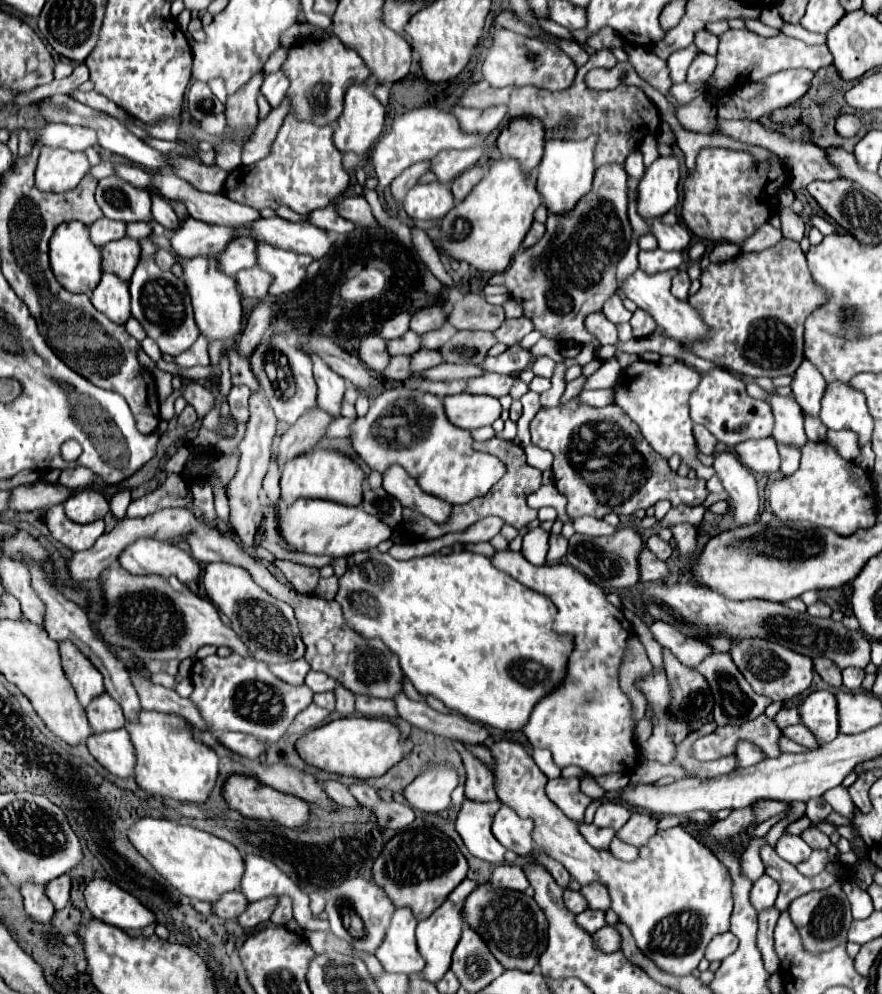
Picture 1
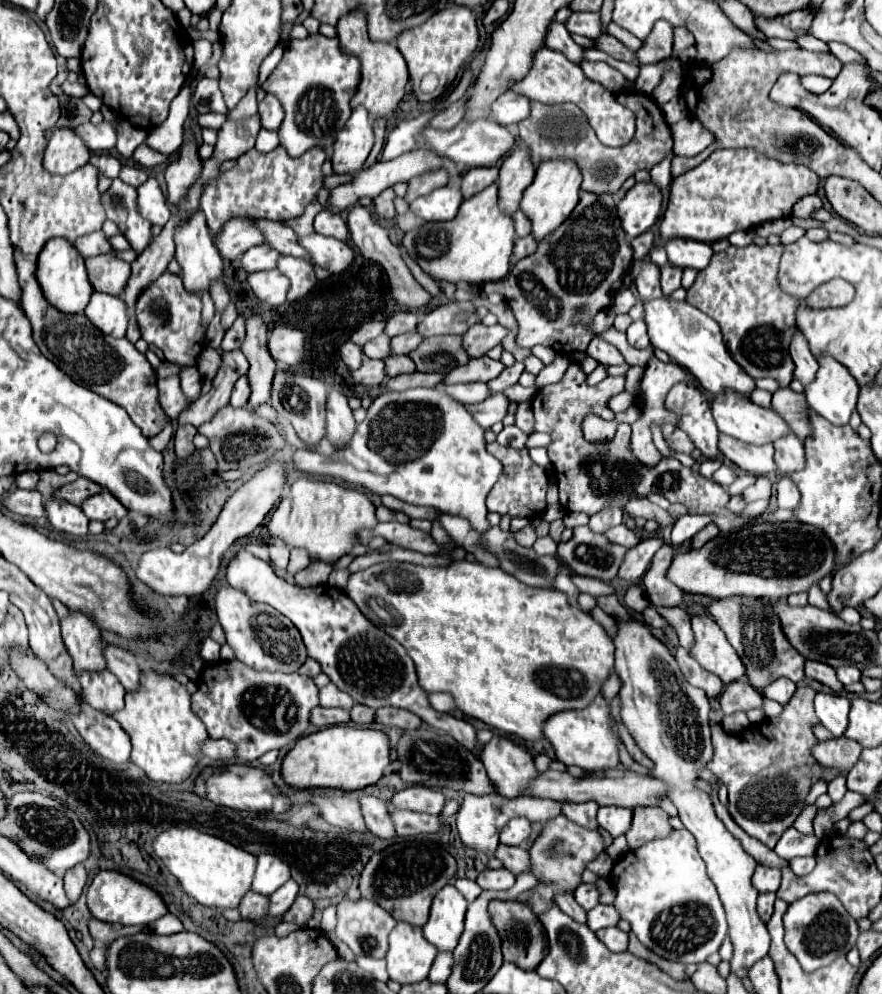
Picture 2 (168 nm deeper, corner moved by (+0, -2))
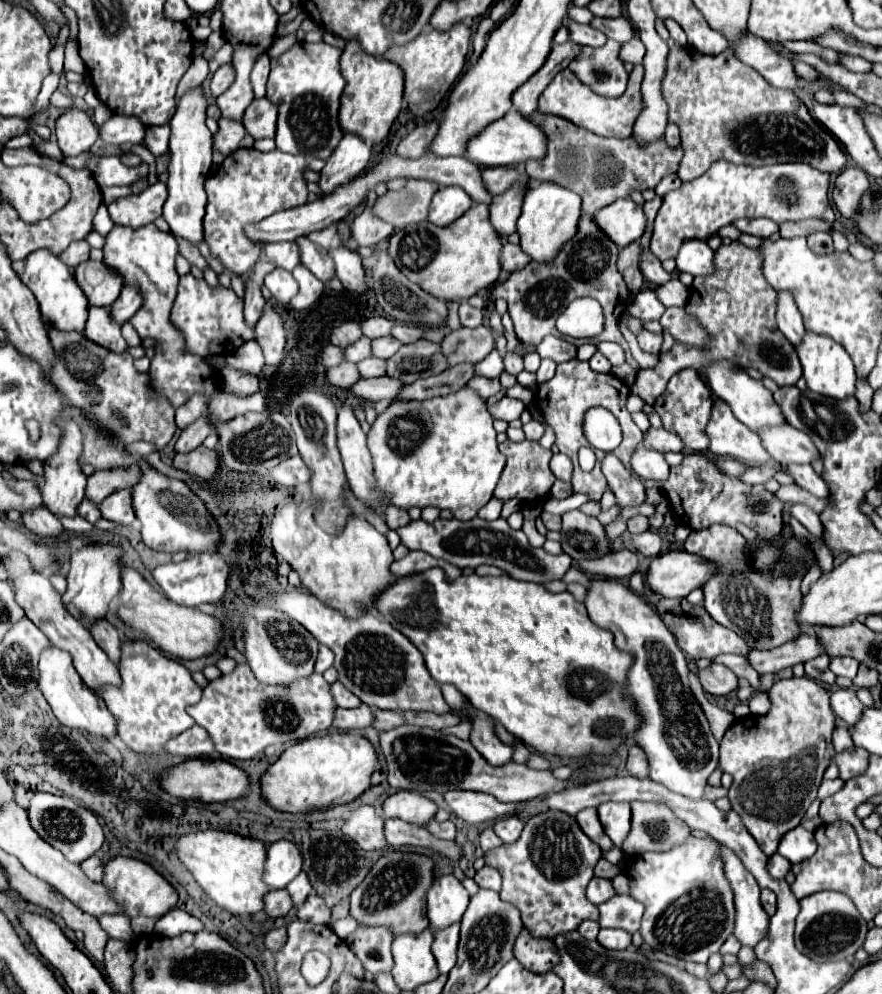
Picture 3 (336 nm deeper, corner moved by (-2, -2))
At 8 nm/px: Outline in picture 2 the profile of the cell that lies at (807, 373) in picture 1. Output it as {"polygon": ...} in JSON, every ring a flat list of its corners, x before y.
{"polygon":[[801,331,795,333,795,339,793,339,791,347,789,347,789,353,791,353,793,363,795,363,795,379,801,381,803,387,807,387,811,381,815,381,819,363,813,357,813,353,809,351,807,339,801,335]]}

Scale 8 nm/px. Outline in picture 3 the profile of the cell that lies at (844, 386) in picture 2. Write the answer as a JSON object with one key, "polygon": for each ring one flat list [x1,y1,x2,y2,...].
{"polygon":[[805,331,803,341,795,347,799,361,803,365,803,377,807,379,807,387,815,393,821,393,825,397,835,397,835,399,845,399,847,395,855,393,855,367,845,351,845,347,837,341,833,341,827,335,819,335,813,331]]}

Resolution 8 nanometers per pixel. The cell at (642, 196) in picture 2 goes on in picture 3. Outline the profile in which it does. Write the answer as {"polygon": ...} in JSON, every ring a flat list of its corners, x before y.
{"polygon":[[619,199,593,215,595,225,617,245,627,247,645,231,645,213,631,199]]}

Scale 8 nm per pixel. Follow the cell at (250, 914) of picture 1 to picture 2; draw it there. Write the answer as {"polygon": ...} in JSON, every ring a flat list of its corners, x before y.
{"polygon":[[289,879,285,885,281,885,271,897,269,897,269,913,271,917,281,917,289,907,291,903,295,901,297,897,297,883,293,879]]}

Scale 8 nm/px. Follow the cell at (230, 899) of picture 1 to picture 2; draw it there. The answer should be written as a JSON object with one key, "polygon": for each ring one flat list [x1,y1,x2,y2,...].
{"polygon":[[247,891,237,909,241,913,241,919,257,921,267,915,267,903,269,903,269,899,265,895,259,895,255,891]]}

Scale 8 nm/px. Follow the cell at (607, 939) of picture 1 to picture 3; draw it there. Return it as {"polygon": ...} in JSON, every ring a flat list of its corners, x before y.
{"polygon":[[601,929,597,941,605,949,627,949,631,945,631,933,625,929]]}

